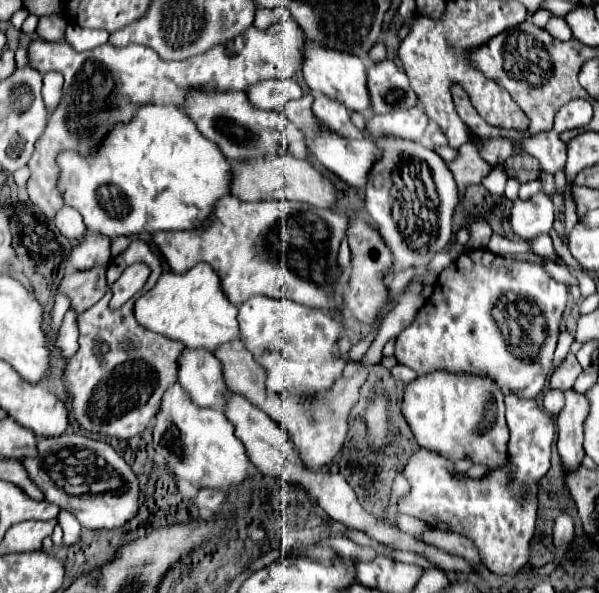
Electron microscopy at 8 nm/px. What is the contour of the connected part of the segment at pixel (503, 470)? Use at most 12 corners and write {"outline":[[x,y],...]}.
{"outline":[[510,394],[506,464],[474,480],[410,456],[400,512],[454,530],[488,570],[530,560],[554,424]]}

